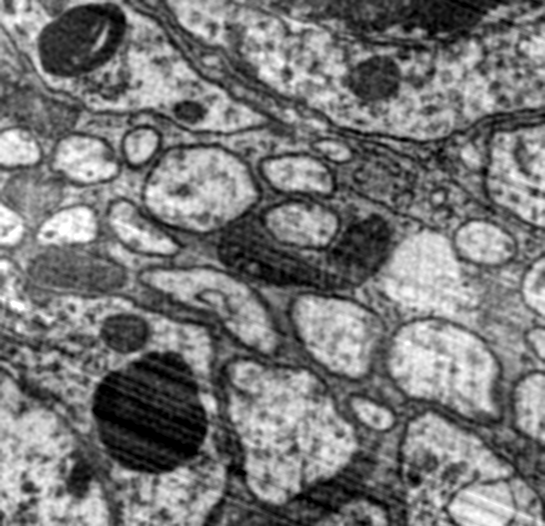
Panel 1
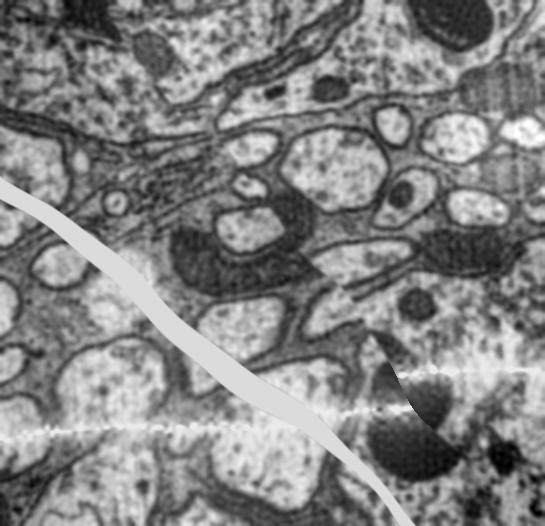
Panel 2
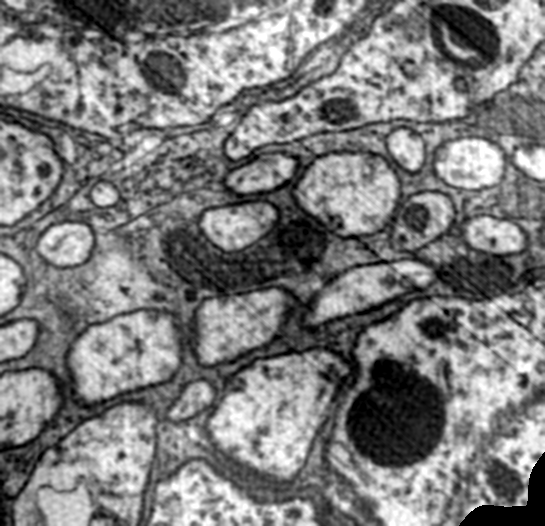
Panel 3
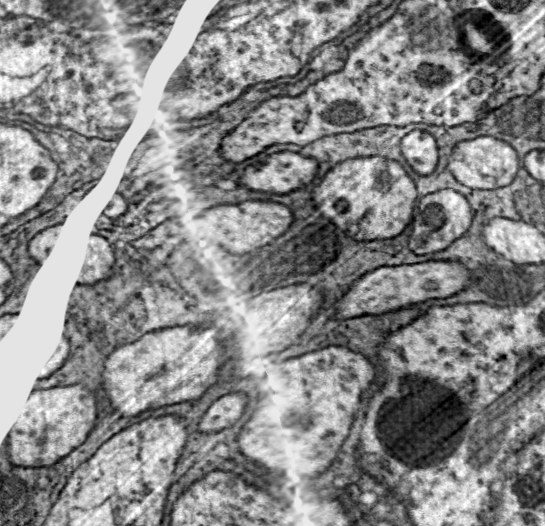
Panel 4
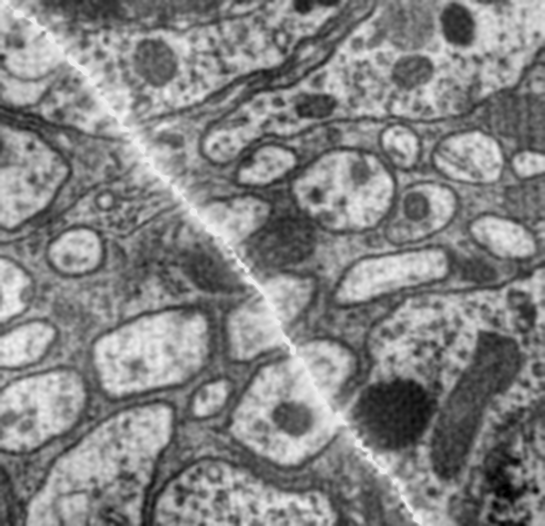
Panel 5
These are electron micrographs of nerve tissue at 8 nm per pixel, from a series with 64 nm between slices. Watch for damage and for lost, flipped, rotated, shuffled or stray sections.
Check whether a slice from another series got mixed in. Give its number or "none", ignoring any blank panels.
none

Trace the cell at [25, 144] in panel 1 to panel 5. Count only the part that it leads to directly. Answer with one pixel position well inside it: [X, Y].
[527, 164]

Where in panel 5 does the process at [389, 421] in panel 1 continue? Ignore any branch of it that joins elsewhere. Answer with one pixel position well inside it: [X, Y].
[210, 399]

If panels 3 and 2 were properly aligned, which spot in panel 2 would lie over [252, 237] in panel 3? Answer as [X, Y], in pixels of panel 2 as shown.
[264, 241]

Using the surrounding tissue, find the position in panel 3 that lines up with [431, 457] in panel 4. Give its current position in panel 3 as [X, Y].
[407, 451]

